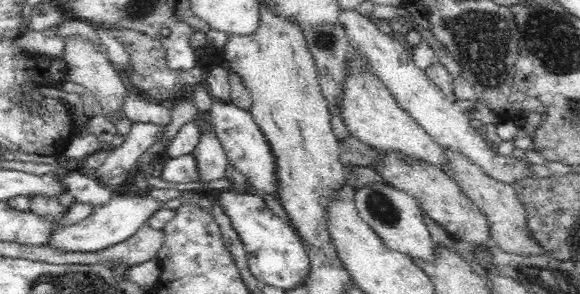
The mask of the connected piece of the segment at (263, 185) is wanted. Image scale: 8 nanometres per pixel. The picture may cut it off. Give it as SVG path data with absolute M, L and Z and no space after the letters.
M213 97L209 114L216 137L226 152L229 165L234 166L242 173L246 177L246 182L250 183L252 187L264 191L280 201L278 199L278 169L276 169L274 155L272 155L272 149L270 149L266 138L255 124L250 111L237 107L231 100L220 101Z

